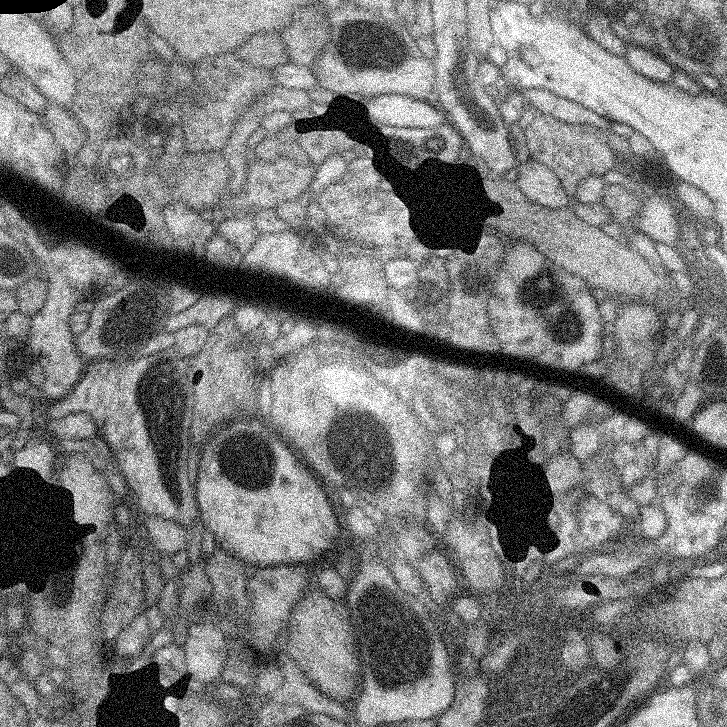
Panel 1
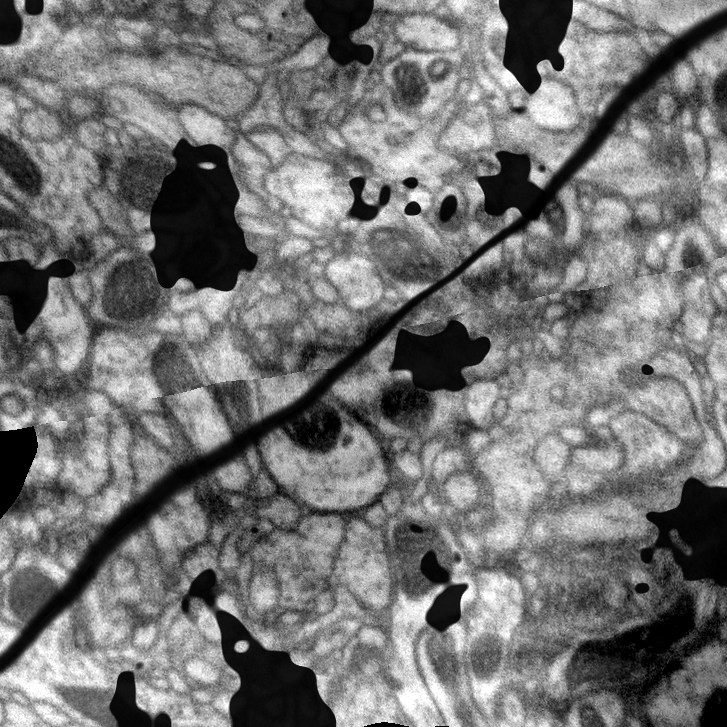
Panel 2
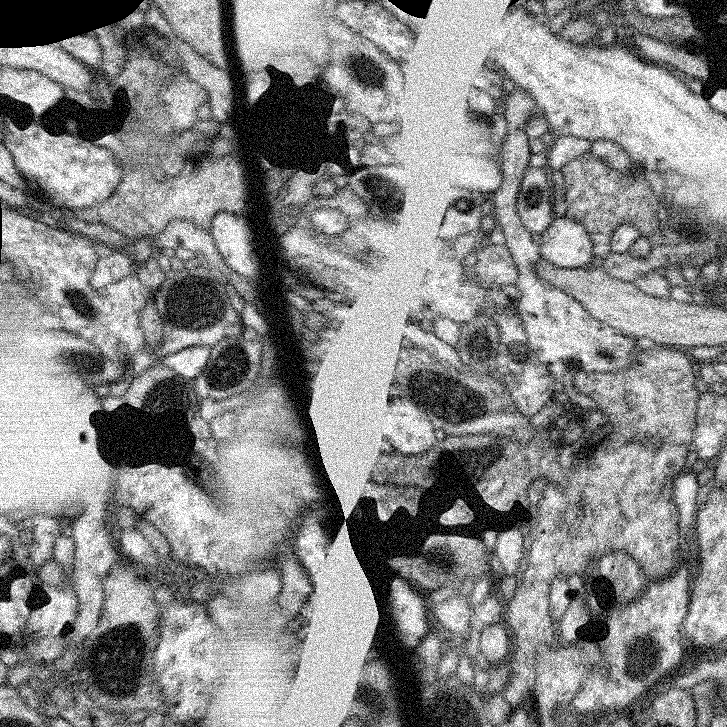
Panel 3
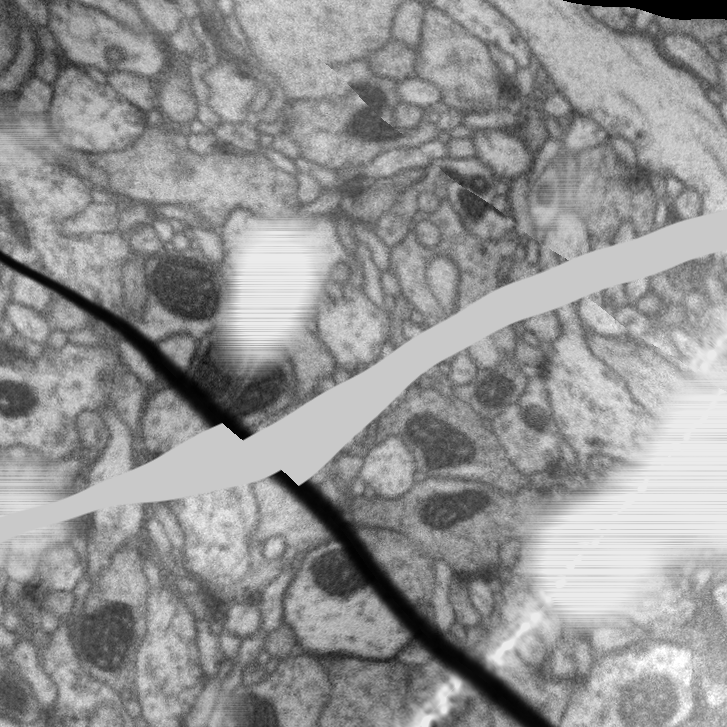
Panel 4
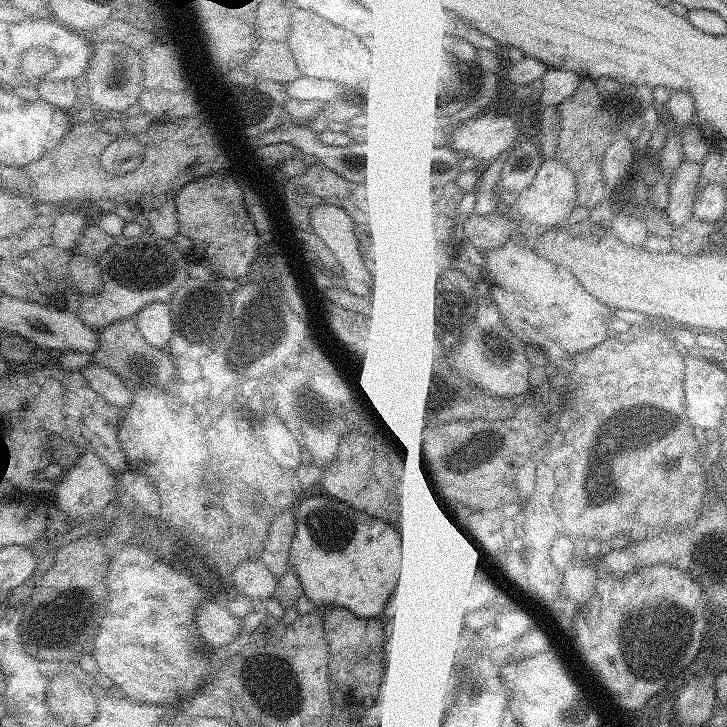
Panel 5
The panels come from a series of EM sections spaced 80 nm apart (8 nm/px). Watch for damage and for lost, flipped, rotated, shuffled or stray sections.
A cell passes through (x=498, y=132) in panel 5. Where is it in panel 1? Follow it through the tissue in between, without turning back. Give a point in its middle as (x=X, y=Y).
(x=395, y=110)

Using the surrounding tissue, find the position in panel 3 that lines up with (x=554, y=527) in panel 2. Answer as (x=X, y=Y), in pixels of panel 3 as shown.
(x=557, y=680)

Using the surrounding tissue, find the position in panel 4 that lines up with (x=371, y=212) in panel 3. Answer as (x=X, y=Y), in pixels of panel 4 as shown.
(x=460, y=230)

